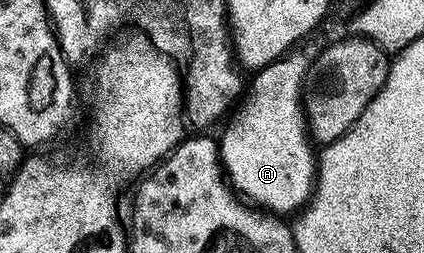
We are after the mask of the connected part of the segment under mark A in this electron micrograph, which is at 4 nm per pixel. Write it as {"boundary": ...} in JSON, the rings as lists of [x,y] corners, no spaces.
{"boundary":[[[291,52],[276,59],[272,64],[257,71],[251,77],[254,78],[251,82],[249,79],[246,103],[244,98],[237,107],[238,115],[234,119],[229,119],[230,127],[223,132],[222,138],[220,137],[220,161],[233,189],[243,199],[251,198],[262,205],[263,211],[273,212],[278,216],[287,216],[286,214],[290,213],[293,215],[301,211],[309,202],[316,181],[316,150],[308,133],[304,109],[304,83],[308,78],[308,58],[306,62],[305,56],[298,53]]]}

